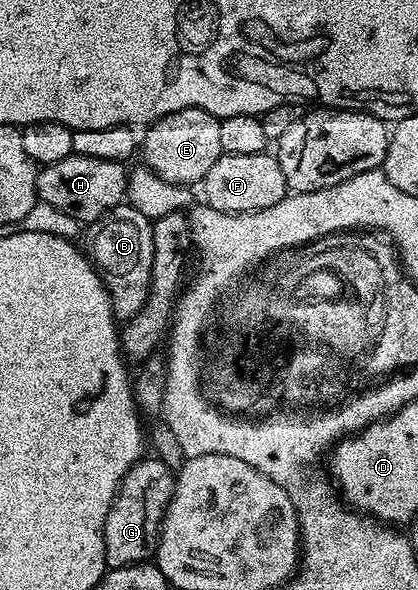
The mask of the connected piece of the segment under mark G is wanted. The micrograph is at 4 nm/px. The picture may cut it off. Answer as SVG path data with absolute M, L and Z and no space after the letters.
M155 455L141 456L140 460L134 463L134 467L126 471L104 524L108 569L139 565L155 554L160 524L175 486L176 473Z

